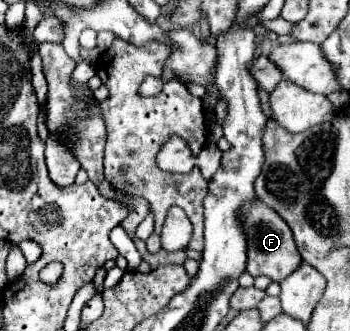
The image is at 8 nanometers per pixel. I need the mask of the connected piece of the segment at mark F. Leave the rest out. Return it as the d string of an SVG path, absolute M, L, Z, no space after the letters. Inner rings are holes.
M255 198L241 208L239 218L247 236L247 272L251 276L267 276L273 282L281 282L301 266L301 254L295 246L293 232L273 208Z

